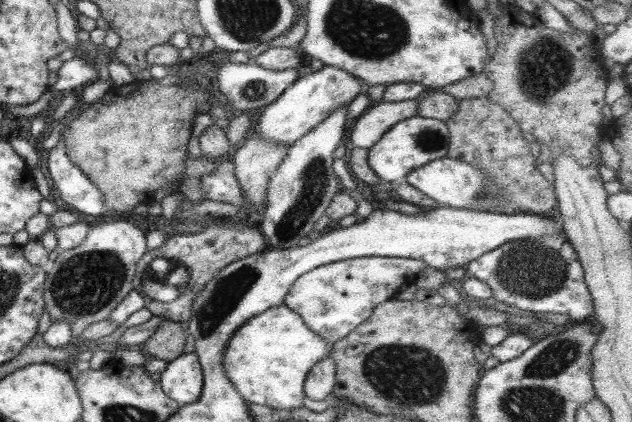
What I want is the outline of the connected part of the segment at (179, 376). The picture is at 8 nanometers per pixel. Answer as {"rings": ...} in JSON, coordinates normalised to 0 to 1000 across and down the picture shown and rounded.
{"rings":[[[305,832],[271,853],[255,882],[253,905],[258,927],[285,962],[310,953],[323,910],[315,844]]]}

